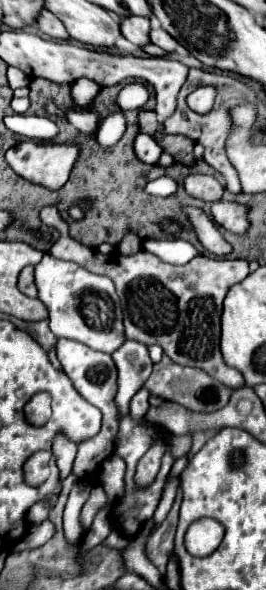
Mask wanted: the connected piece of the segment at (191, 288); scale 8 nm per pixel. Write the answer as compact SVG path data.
M56 206L43 207L40 219L46 226L60 228L60 239L54 241L48 253L52 253L56 259L74 261L92 273L108 275L114 281L116 293L122 303L126 339L136 339L144 345L158 343L174 363L202 369L232 391L244 387L242 375L222 363L218 343L224 295L232 285L240 283L248 275L248 261L208 259L204 255L198 255L184 267L176 267L162 263L148 251L140 251L130 257L118 255L116 251L102 255L100 251L88 249L86 245L70 239L69 225L61 218Z

